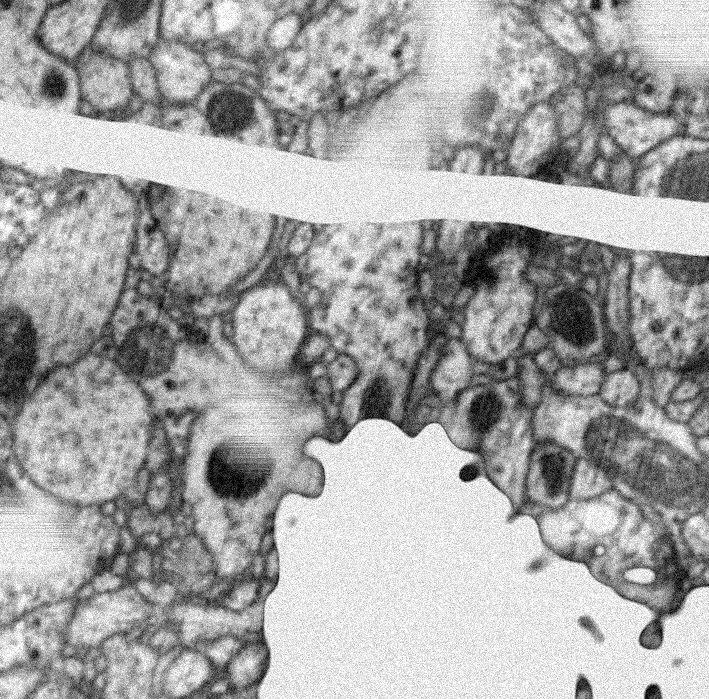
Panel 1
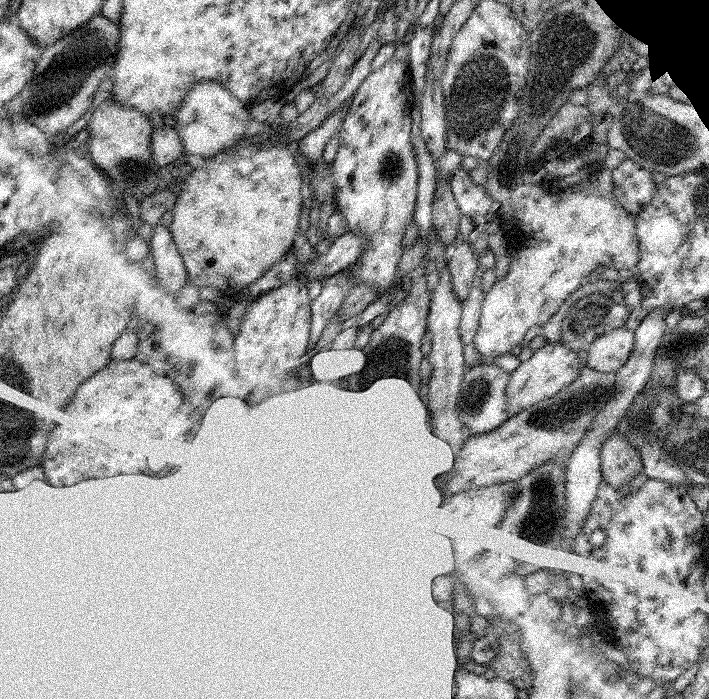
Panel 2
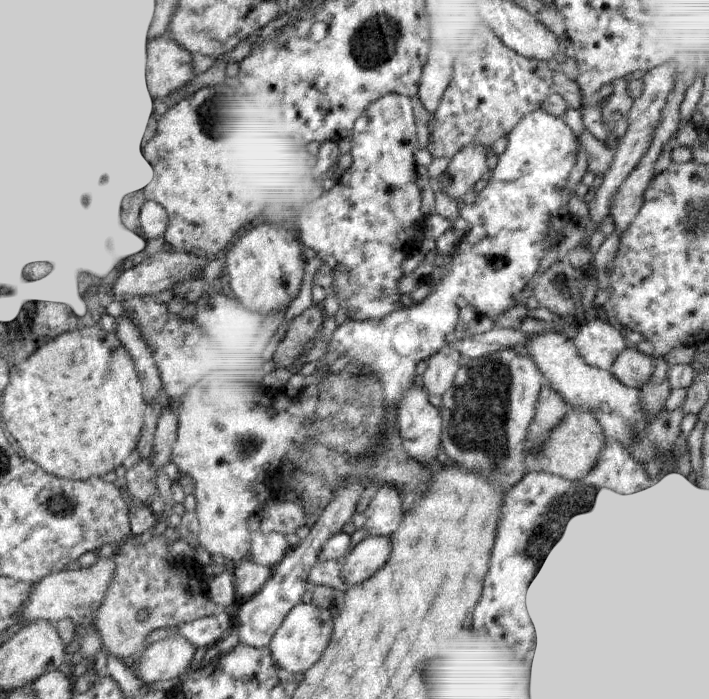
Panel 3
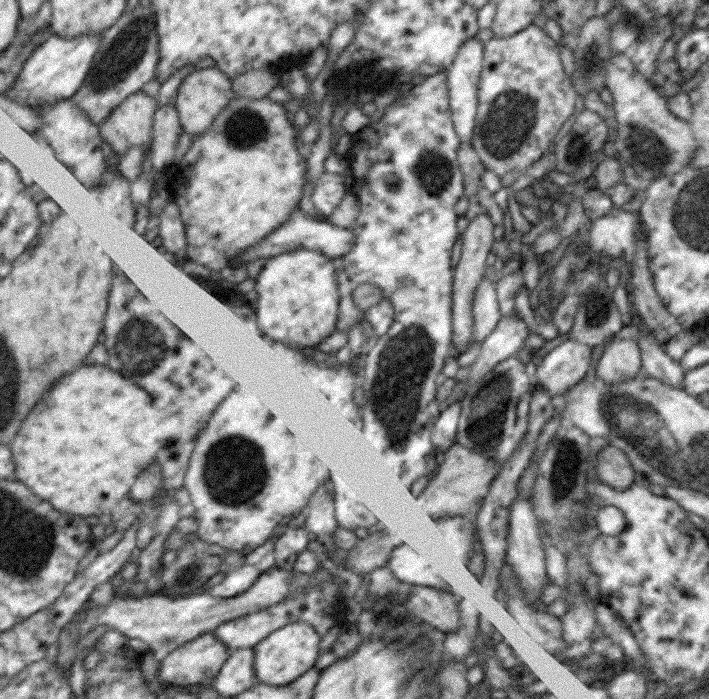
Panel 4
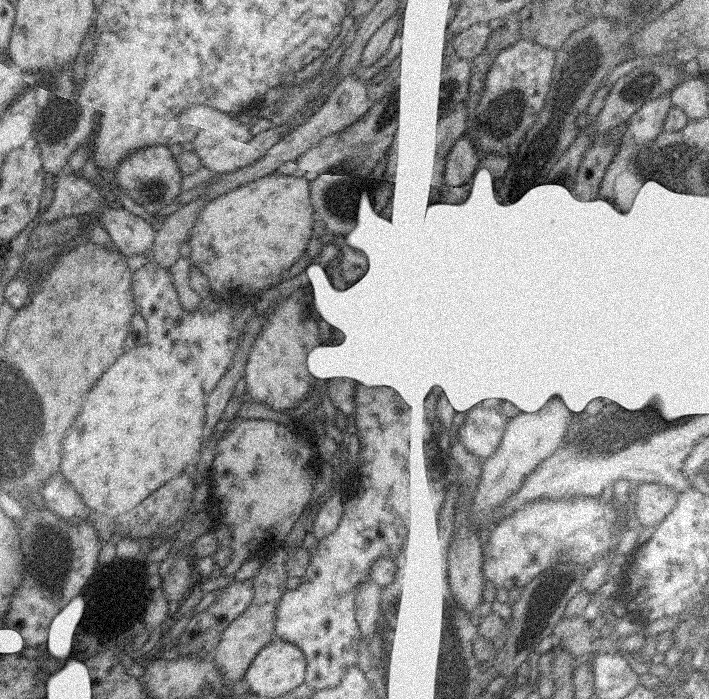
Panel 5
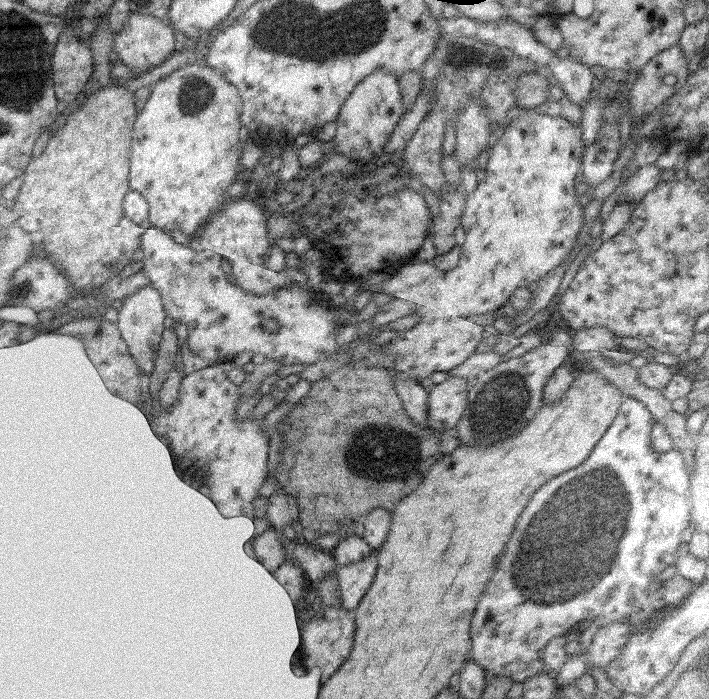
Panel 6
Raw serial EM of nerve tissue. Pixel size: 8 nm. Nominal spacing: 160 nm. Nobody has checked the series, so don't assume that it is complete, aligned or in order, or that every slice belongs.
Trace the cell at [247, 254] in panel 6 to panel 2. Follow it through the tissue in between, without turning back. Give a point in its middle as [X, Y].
[276, 335]

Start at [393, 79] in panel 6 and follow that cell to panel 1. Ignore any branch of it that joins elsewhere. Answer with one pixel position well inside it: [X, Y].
[367, 257]

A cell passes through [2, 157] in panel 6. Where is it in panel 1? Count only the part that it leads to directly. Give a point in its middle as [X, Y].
[28, 82]

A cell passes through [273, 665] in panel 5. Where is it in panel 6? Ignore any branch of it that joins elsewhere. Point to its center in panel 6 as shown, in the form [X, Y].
[328, 641]

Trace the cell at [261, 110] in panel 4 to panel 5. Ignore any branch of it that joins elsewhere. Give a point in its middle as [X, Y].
[246, 238]

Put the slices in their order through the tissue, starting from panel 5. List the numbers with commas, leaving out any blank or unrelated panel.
5, 2, 4, 1, 3, 6

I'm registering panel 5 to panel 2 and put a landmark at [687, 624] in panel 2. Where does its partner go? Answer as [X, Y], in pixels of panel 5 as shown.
[706, 622]

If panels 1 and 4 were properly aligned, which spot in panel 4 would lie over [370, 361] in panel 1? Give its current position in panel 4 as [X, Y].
[399, 320]

